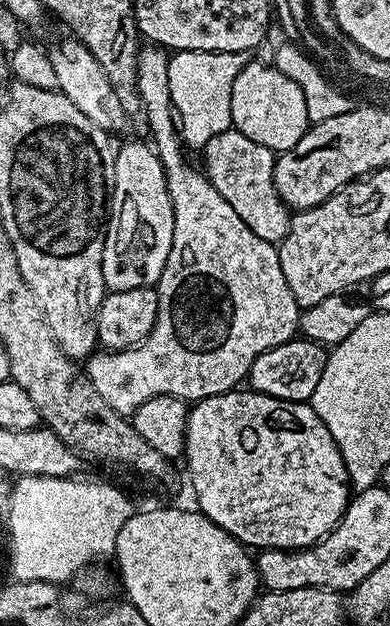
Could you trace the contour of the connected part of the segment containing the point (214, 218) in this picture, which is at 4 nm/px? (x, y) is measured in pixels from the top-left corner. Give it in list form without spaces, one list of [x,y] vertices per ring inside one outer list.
[[[145,47],[138,52],[137,55],[137,95],[139,105],[145,108],[145,121],[149,124],[149,133],[153,136],[151,140],[152,148],[155,150],[157,158],[161,161],[161,166],[165,172],[167,179],[167,191],[171,195],[171,203],[173,204],[173,238],[171,239],[171,251],[167,255],[167,263],[163,267],[161,277],[155,286],[157,291],[157,302],[159,303],[159,311],[157,312],[157,322],[153,330],[149,332],[149,338],[142,341],[140,345],[128,351],[97,351],[88,358],[87,376],[89,382],[95,387],[95,391],[99,391],[99,395],[103,395],[103,399],[107,399],[107,403],[116,413],[122,415],[132,415],[136,413],[137,408],[143,403],[147,403],[153,397],[179,397],[186,403],[196,403],[205,397],[213,397],[217,393],[230,392],[234,387],[246,380],[251,363],[255,363],[255,359],[263,351],[267,351],[271,347],[275,347],[279,343],[277,332],[285,333],[289,329],[289,324],[296,322],[299,317],[299,306],[295,295],[291,295],[291,287],[287,287],[287,279],[283,279],[283,267],[279,263],[279,255],[277,254],[277,245],[267,239],[259,239],[259,235],[255,235],[255,231],[251,231],[251,227],[247,227],[247,223],[243,223],[243,219],[239,219],[239,215],[235,215],[231,203],[227,203],[227,199],[223,199],[223,195],[219,195],[219,191],[215,191],[215,187],[205,176],[204,172],[189,169],[189,161],[185,158],[187,152],[186,146],[183,144],[181,134],[179,132],[178,122],[175,120],[173,104],[169,98],[169,84],[167,83],[167,67],[169,66],[170,54],[160,47]]]

